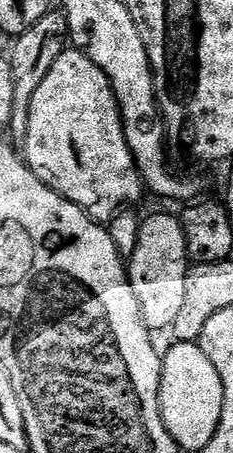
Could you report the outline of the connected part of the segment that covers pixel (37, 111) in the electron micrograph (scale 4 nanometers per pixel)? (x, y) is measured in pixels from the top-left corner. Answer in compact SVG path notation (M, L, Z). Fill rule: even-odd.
M67 48L57 57L49 74L33 92L29 108L29 132L25 161L42 182L58 190L64 198L76 202L83 211L100 224L110 223L121 208L130 207L145 194L143 178L131 155L123 127L123 113L105 72L82 49Z

